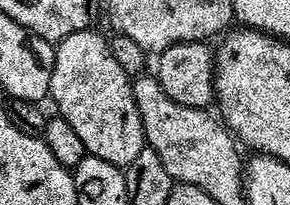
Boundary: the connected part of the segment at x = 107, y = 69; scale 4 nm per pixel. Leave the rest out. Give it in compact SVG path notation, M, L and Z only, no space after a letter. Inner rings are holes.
M93 28L71 32L56 43L49 98L57 105L59 117L67 120L79 140L83 140L86 155L124 168L147 144L139 108L133 99L131 76L111 56L109 38L96 34Z

